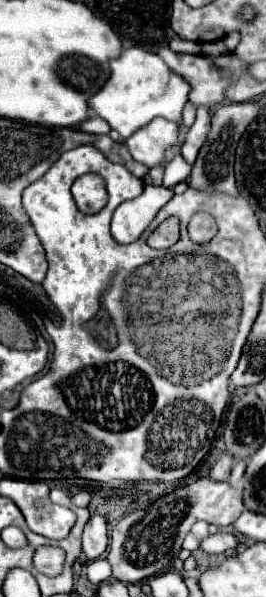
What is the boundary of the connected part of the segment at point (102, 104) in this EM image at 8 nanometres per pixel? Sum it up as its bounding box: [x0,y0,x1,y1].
[89,47,191,139]

